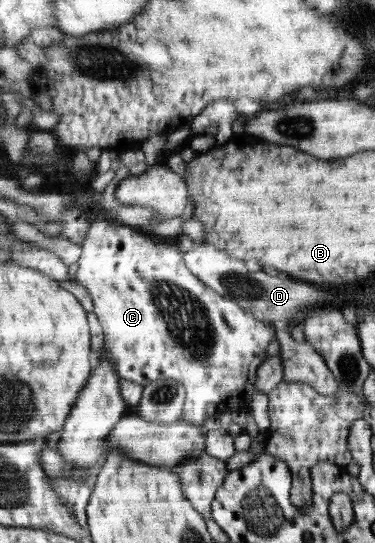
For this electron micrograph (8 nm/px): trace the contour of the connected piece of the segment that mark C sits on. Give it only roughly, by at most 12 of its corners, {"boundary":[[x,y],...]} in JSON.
{"boundary":[[98,207],[76,280],[116,375],[250,411],[280,324]]}

